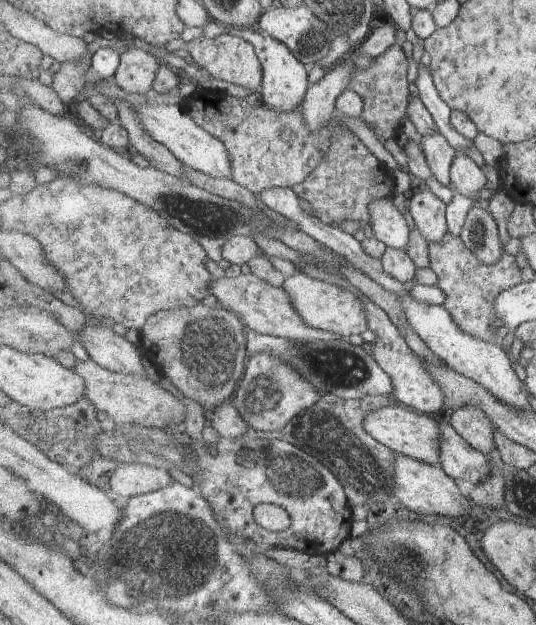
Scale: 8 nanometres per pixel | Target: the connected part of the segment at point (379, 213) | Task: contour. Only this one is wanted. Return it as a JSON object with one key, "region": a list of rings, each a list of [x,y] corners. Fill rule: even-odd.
{"region":[[[395,193],[370,202],[370,229],[373,237],[378,238],[387,247],[396,250],[408,250],[410,228],[403,214],[394,205]]]}

